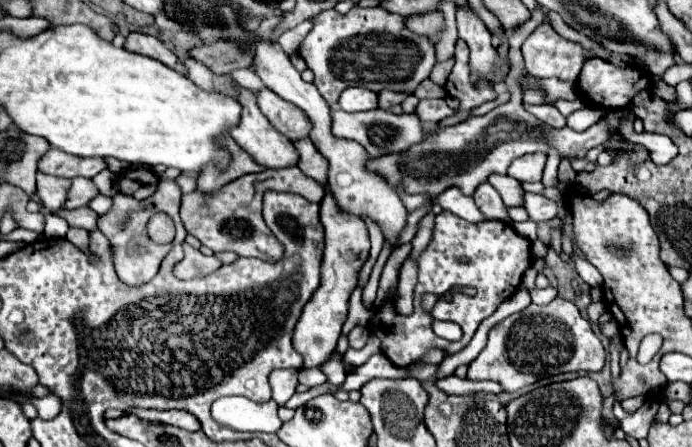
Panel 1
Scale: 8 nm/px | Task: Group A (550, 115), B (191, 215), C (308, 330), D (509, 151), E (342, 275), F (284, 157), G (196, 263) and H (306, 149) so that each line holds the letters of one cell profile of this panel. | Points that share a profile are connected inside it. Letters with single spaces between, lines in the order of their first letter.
A
B
C E
D
F
G
H

